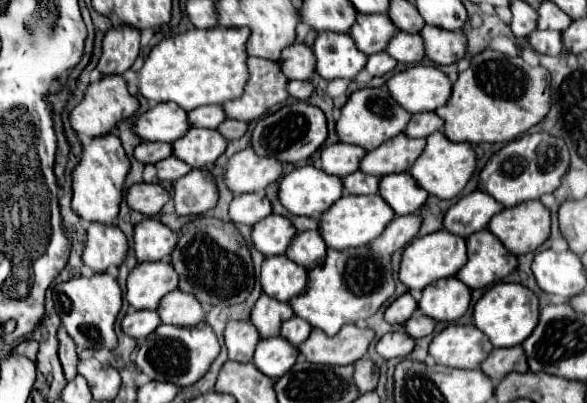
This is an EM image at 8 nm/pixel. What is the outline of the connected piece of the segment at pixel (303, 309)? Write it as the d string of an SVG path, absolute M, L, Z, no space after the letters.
M370 245L350 247L346 251L328 249L324 267L314 267L308 273L306 289L290 299L294 313L314 327L322 329L326 335L336 335L342 325L356 323L374 315L396 291L394 271L390 257L382 257L370 251Z

